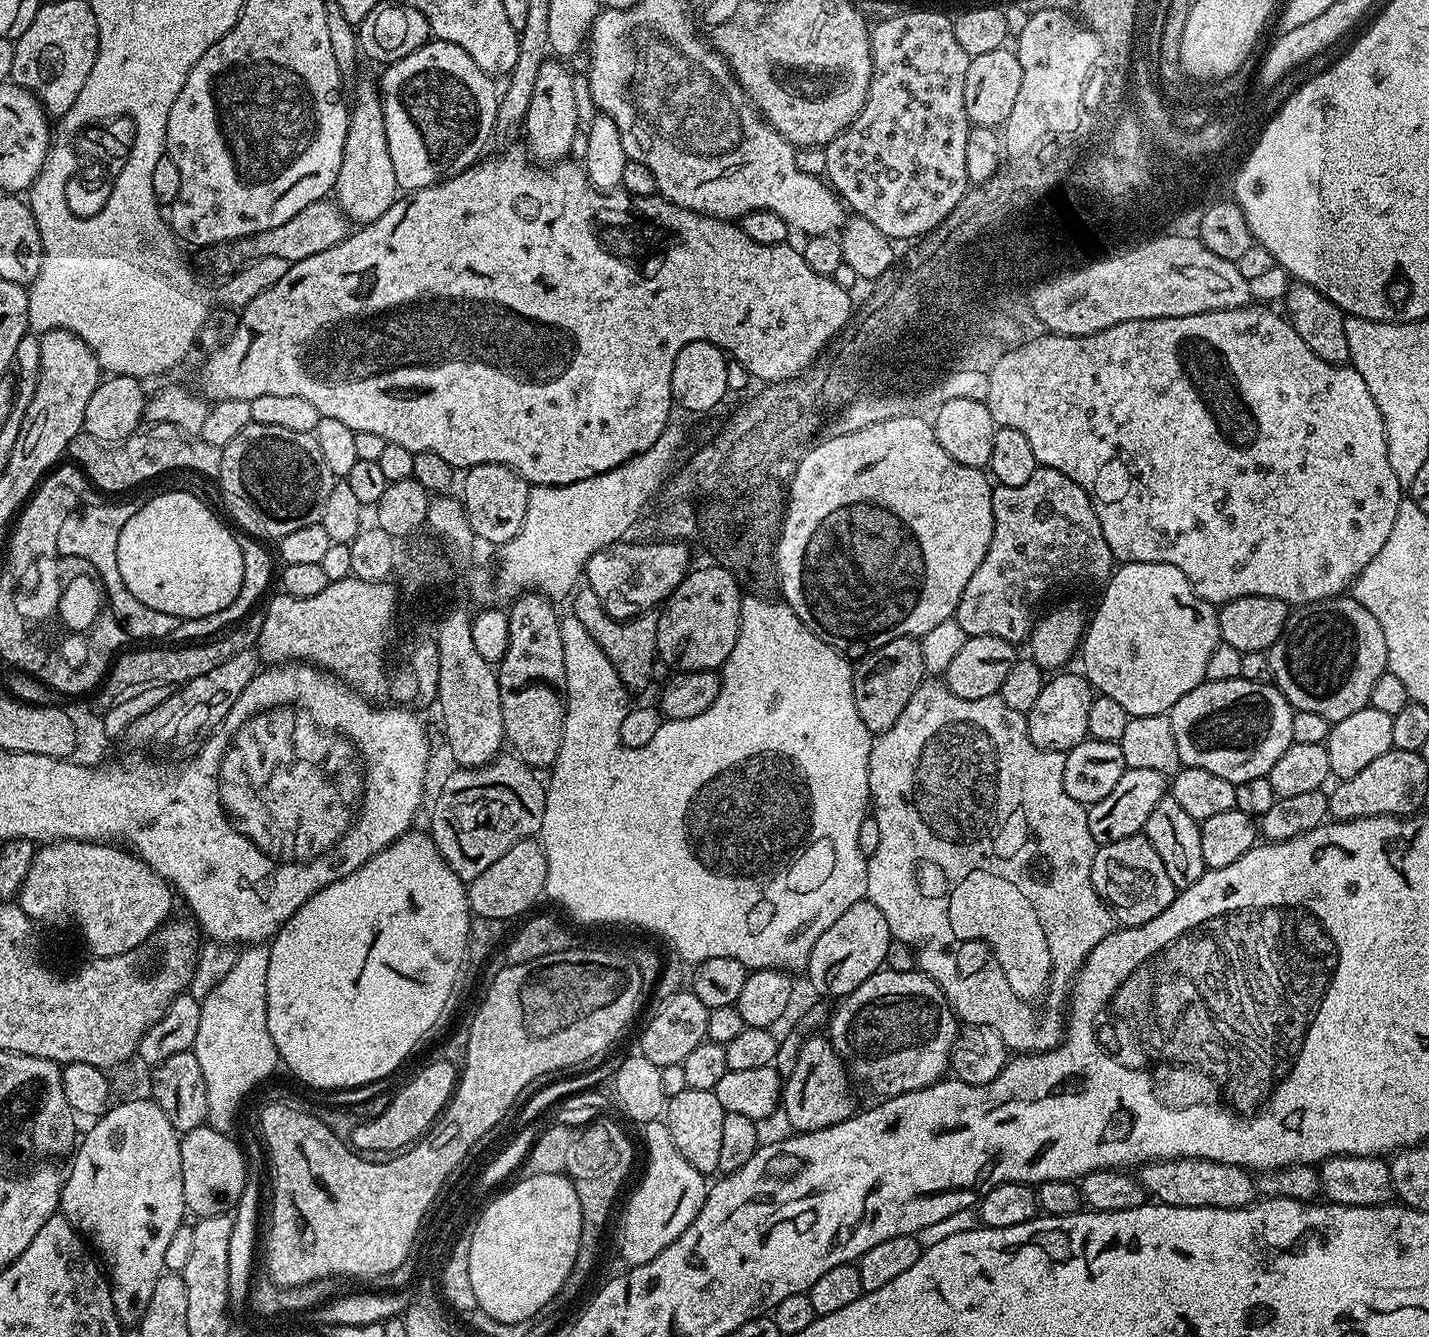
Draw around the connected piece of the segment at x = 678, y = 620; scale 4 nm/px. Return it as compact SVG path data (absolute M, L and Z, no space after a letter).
M711 567L689 571L672 591L658 616L656 655L676 672L723 669L730 658L730 650L734 650L740 629L742 588L739 588L737 578L725 568Z

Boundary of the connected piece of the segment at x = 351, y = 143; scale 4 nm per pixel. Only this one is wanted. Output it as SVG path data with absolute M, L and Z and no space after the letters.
M364 84L356 92L356 105L353 103L348 118L348 137L342 158L342 170L338 170L338 178L334 189L334 200L339 211L349 221L363 226L372 224L379 216L386 214L390 206L398 199L398 189L394 178L394 162L390 162L390 150L386 146L386 126L384 125L384 101L380 98L377 85Z

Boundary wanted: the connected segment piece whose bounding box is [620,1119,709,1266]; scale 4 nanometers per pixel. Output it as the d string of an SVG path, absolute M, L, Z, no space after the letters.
M663 1119L651 1120L643 1125L642 1132L644 1148L648 1151L648 1169L628 1200L624 1225L620 1228L620 1256L628 1266L650 1263L670 1242L677 1240L690 1222L694 1222L698 1210L702 1210L704 1195L709 1189L709 1185L704 1184L705 1173L694 1170L694 1166L682 1158L678 1146L674 1146L674 1138L670 1138Z

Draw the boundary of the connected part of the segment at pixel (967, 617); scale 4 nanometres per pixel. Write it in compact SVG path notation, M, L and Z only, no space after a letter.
M1040 466L1037 467L1034 474L1030 474L1030 482L1026 482L1022 486L1006 486L1002 484L993 487L992 537L990 538L990 546L986 550L986 558L982 558L978 570L974 570L974 578L970 578L970 582L966 582L966 590L962 590L962 598L956 607L954 619L958 622L958 626L962 626L965 637L968 638L972 636L992 636L995 640L1006 640L1009 642L1017 642L1016 640L1027 641L1034 623L1032 611L1035 610L1036 603L1039 600L1046 599L1055 588L1068 588L1071 584L1092 584L1095 580L1100 580L1099 582L1107 581L1113 571L1114 557L1110 546L1106 542L1106 538L1102 534L1102 526L1098 522L1096 512L1092 509L1092 500L1088 496L1088 491L1082 485L1075 484L1070 478L1066 478L1066 474L1062 474L1053 468Z

